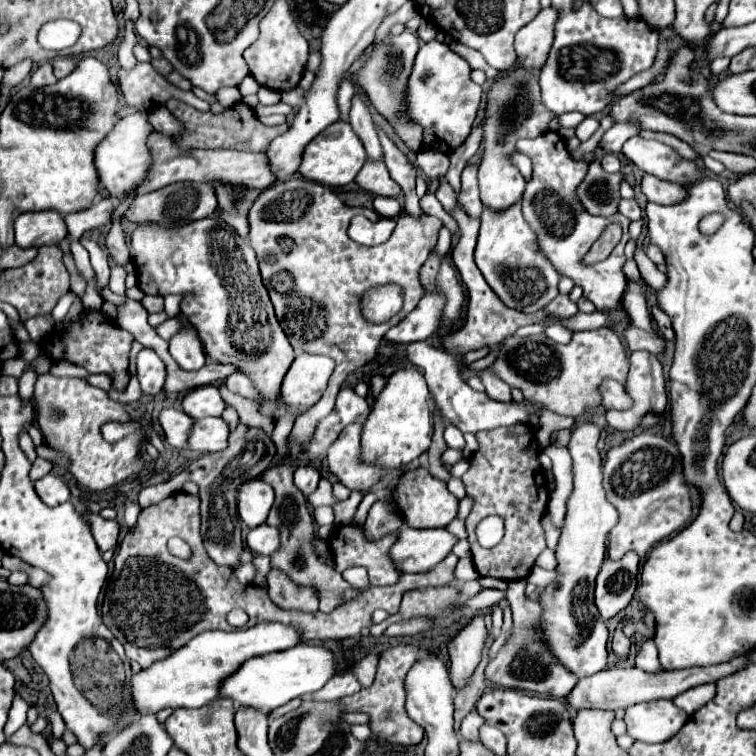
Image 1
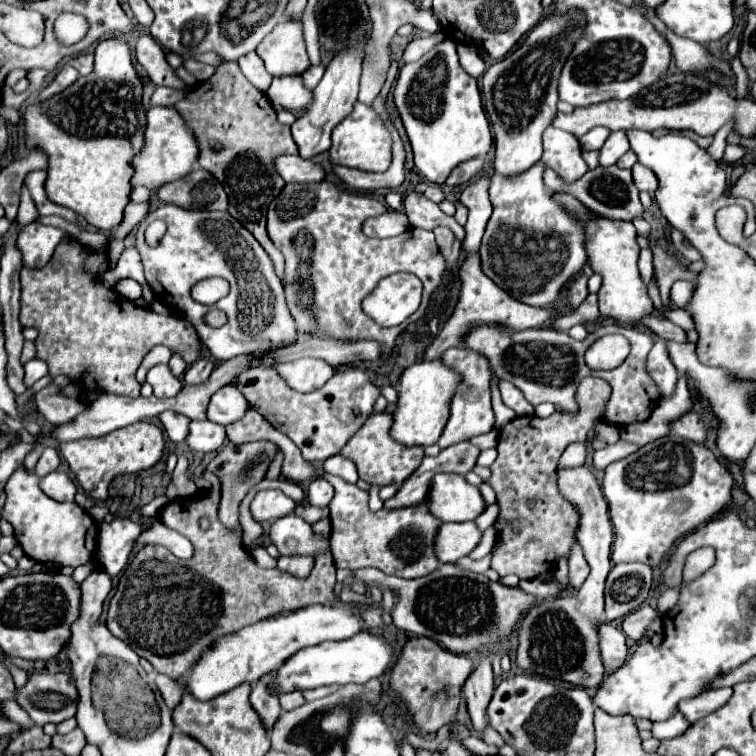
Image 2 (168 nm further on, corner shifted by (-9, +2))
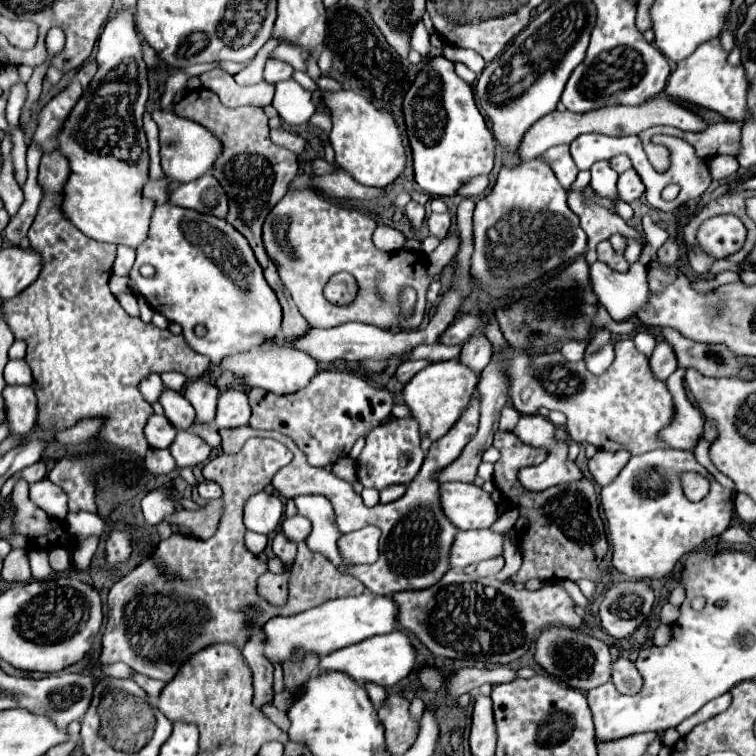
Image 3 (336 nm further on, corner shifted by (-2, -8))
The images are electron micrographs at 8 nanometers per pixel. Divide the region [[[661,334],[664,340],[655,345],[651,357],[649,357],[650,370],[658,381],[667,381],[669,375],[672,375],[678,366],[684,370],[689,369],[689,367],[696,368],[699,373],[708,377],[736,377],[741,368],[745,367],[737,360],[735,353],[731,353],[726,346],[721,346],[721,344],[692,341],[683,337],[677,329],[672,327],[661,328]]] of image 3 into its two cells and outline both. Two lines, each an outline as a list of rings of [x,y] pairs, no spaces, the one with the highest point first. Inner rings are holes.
[[[672,327],[661,328],[661,334],[663,341],[674,350],[679,367],[684,370],[693,367],[708,377],[736,377],[745,367],[735,353],[721,344],[692,341]]]
[[[663,340],[658,342],[649,357],[649,367],[655,379],[667,381],[669,375],[672,375],[678,366],[674,350]]]

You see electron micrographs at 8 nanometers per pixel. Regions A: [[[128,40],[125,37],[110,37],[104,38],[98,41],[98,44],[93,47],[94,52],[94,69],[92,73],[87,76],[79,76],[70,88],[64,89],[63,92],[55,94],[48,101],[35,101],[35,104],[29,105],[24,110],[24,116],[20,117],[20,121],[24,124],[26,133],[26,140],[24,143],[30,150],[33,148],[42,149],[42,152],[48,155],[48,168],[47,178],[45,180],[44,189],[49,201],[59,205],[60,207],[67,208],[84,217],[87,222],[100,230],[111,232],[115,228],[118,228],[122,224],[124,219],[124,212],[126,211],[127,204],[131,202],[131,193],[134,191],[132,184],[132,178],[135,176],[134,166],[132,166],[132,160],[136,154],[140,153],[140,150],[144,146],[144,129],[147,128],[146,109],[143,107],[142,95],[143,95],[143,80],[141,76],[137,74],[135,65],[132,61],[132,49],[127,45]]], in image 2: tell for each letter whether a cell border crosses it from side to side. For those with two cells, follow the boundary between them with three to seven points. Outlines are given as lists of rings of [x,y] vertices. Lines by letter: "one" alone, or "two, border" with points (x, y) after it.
A: one

